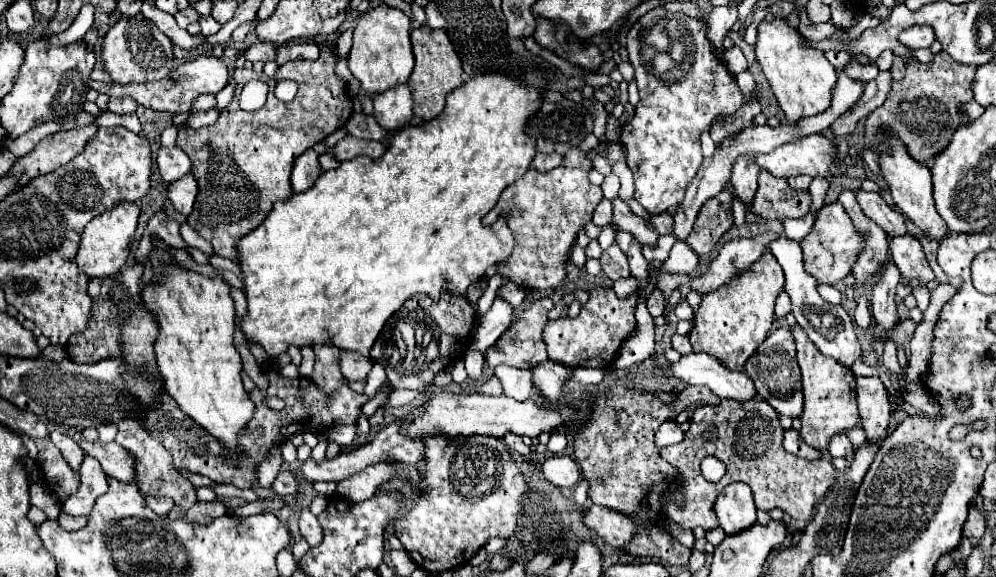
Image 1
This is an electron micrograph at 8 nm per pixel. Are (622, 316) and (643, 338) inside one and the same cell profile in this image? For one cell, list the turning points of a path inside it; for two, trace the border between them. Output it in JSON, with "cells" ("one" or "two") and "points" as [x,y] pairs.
{"cells":"two","points":[[633,333],[634,329],[636,328],[635,310],[638,300],[637,294]]}

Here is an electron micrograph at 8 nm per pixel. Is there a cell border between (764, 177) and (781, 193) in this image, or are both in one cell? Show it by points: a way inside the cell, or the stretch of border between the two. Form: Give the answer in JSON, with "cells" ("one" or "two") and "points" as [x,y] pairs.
{"cells":"one","points":[[778,194]]}

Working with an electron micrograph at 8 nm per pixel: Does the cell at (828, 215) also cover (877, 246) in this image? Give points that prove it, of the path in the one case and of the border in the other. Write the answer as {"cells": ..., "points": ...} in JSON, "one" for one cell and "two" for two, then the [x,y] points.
{"cells":"two","points":[[838,201],[845,207],[857,230],[866,233],[868,236],[868,242],[865,249],[861,252],[860,258],[857,258],[852,274]]}

